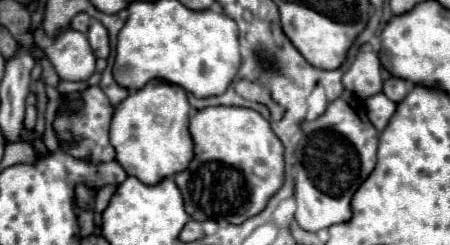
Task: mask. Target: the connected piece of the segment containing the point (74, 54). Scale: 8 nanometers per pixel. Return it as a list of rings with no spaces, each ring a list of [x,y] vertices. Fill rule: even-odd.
[[[68,28],[46,48],[46,56],[62,80],[86,82],[94,74],[96,56],[86,34]]]

